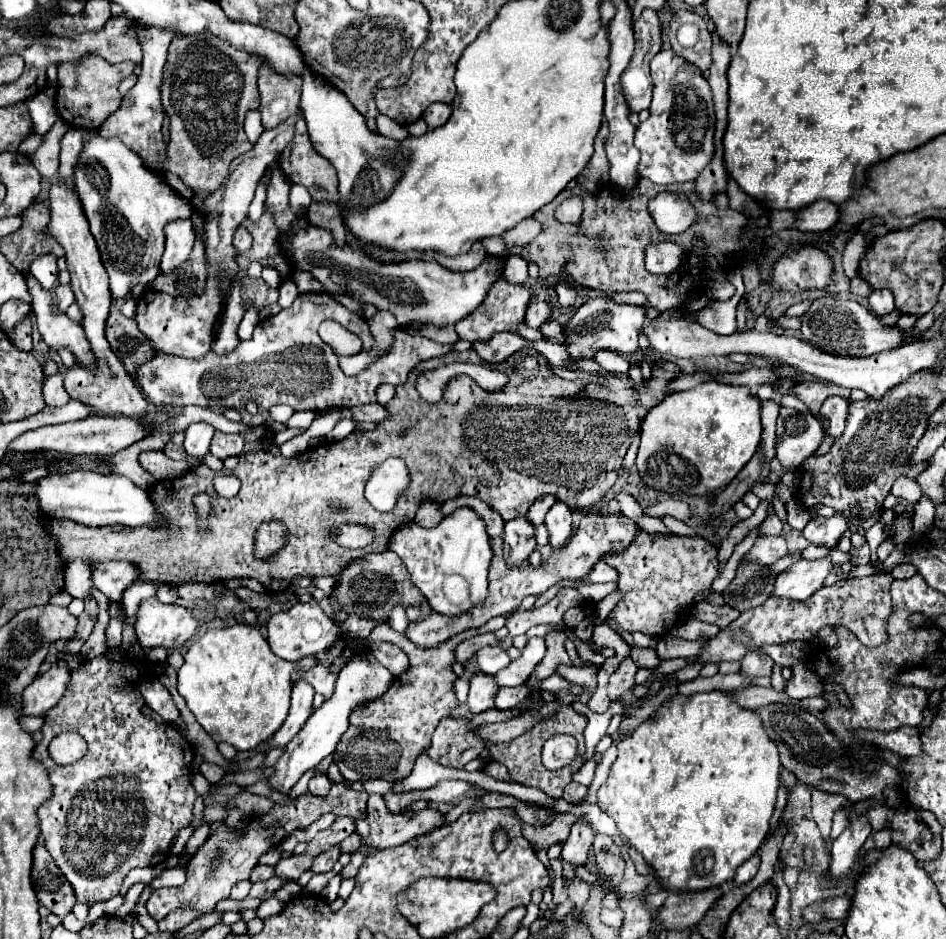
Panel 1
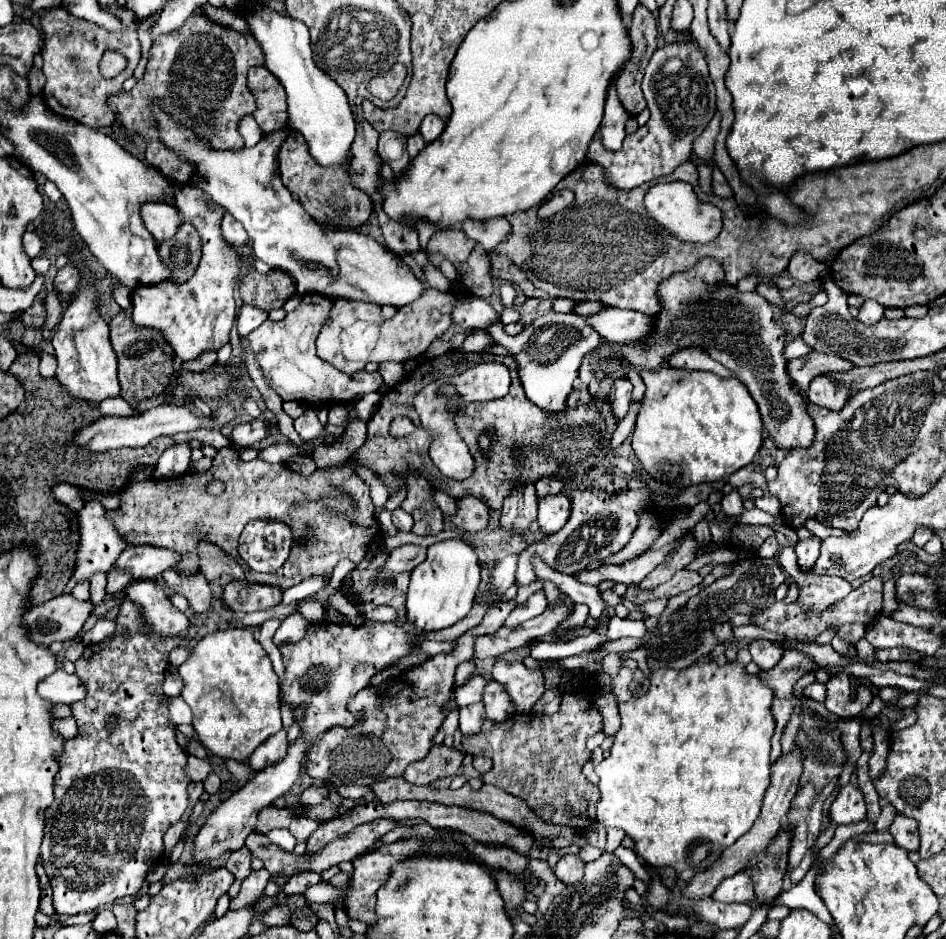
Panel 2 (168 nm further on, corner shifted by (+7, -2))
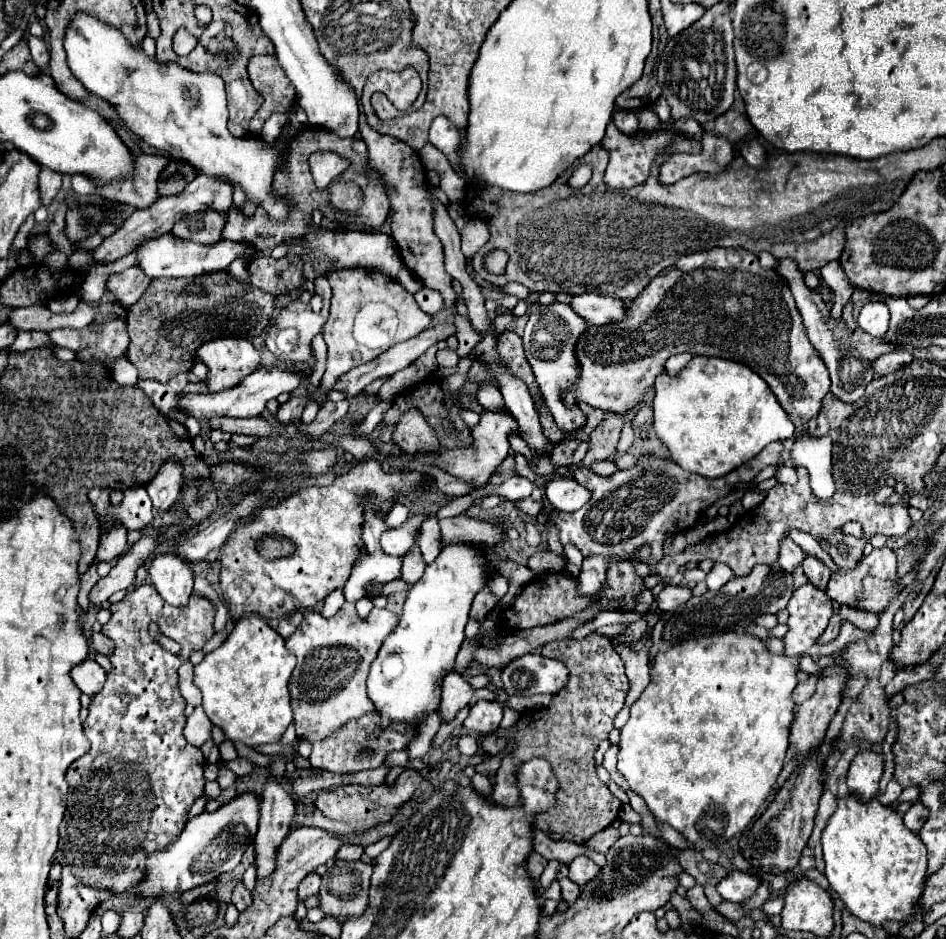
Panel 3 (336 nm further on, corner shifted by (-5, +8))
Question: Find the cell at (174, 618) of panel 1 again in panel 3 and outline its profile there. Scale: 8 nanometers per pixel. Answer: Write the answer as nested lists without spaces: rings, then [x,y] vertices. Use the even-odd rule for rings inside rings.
[[[175,552],[157,554],[149,566],[151,584],[171,606],[185,606],[193,592],[193,570]]]

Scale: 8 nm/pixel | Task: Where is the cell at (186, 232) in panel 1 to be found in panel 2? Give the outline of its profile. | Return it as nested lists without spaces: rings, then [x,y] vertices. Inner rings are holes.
[[[145,204],[143,206],[143,222],[147,230],[155,236],[157,244],[175,236],[175,230],[181,226],[181,216],[175,206],[169,204]]]

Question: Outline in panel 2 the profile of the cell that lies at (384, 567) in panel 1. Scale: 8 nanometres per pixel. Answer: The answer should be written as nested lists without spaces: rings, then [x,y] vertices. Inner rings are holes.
[[[415,544],[399,546],[399,548],[391,550],[383,568],[379,568],[377,578],[387,580],[387,578],[395,578],[401,572],[411,572],[423,560],[425,560],[425,548],[423,546],[415,546]]]

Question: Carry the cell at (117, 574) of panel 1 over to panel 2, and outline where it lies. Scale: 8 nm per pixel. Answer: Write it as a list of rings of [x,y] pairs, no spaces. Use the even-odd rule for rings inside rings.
[[[129,546],[115,560],[115,568],[119,572],[127,572],[133,580],[151,580],[177,562],[179,556],[171,550],[155,546]]]

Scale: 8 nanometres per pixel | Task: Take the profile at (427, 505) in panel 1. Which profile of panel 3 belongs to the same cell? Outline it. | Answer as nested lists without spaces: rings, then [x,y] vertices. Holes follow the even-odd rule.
[[[409,410],[403,414],[403,418],[395,424],[393,442],[409,454],[439,450],[439,440],[419,410]]]

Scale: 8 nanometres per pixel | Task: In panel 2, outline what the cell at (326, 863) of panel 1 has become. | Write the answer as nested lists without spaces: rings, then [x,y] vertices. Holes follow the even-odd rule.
[[[301,872],[301,874],[295,874],[287,880],[285,884],[285,892],[287,894],[303,894],[311,884],[317,884],[321,882],[321,874],[315,874],[315,872]]]

